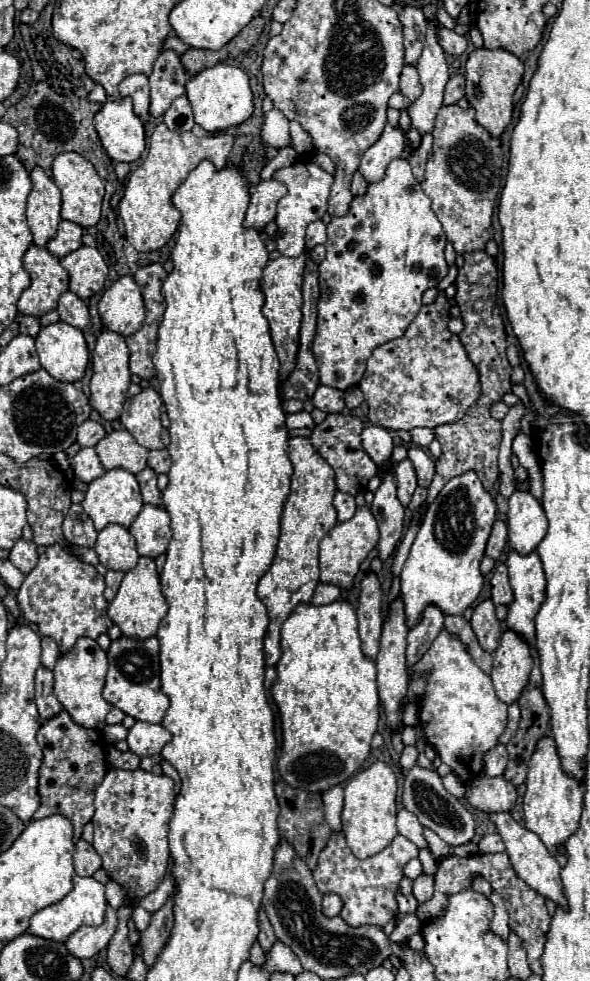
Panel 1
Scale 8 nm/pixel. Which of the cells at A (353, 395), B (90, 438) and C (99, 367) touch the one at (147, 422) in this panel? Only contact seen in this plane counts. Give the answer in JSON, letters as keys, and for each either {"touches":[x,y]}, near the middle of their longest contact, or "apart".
{"A":"apart","B":"apart","C":{"touches":[121,408]}}

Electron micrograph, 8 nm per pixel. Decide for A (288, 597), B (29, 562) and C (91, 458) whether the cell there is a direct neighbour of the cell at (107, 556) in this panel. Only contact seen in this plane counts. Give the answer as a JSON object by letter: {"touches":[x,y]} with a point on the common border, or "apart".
{"A":"apart","B":"apart","C":"apart"}

